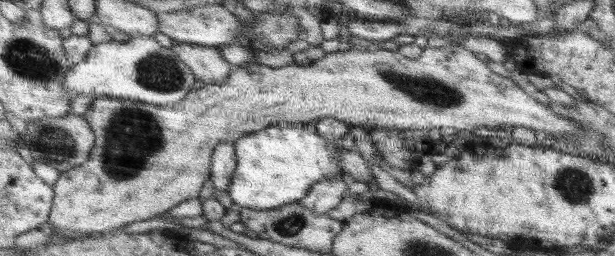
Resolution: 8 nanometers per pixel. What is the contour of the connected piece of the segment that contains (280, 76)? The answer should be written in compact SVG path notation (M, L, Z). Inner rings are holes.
M425 46L422 53L417 58L407 58L401 55L398 51L389 50L364 50L343 47L337 52L327 53L321 59L310 63L309 65L291 64L283 67L269 67L257 63L247 63L241 67L234 68L231 74L223 82L204 84L203 87L192 90L187 94L183 101L177 102L177 105L159 106L157 104L149 104L141 102L141 100L131 100L129 98L113 98L99 97L94 99L90 107L83 115L87 119L90 127L96 135L95 148L92 149L91 156L83 165L79 165L68 171L63 171L57 182L53 185L53 210L50 216L50 222L55 228L55 234L58 234L57 240L71 240L71 236L75 234L89 234L96 236L99 233L109 230L115 232L121 229L126 229L132 223L144 221L153 217L157 217L164 212L169 212L169 209L177 206L180 202L189 200L189 198L198 198L203 183L208 180L211 173L212 155L215 153L215 148L221 143L234 143L238 138L245 137L251 133L257 133L268 129L269 126L277 124L302 124L316 122L321 118L337 118L341 122L345 122L348 126L363 126L367 130L373 129L396 129L396 130L432 130L441 129L443 127L451 127L457 129L461 134L480 134L481 132L491 132L498 128L505 127L524 127L533 132L537 132L542 136L561 135L568 137L569 135L581 135L584 128L579 125L575 119L569 119L561 113L555 113L549 106L537 102L535 98L527 96L517 84L513 84L509 77L493 74L483 61L475 56L474 52L465 50L465 48L455 48L455 46L431 47Z

